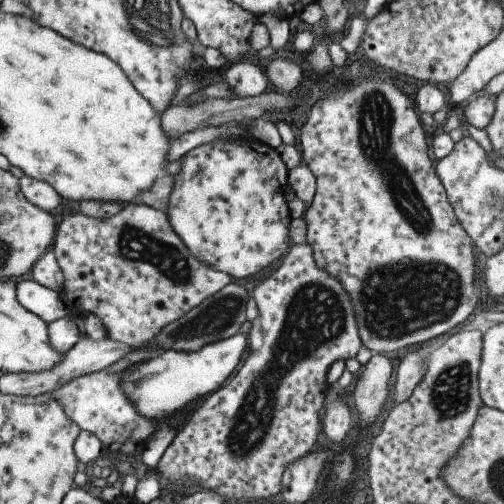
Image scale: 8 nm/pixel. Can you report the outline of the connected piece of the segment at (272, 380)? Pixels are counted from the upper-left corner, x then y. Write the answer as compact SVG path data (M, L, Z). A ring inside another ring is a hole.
M307 242L295 244L292 248L289 248L279 263L280 266L278 266L278 269L274 270L264 282L256 284L256 287L252 290L252 296L255 298L258 307L258 316L252 323L252 328L248 334L248 353L244 356L238 368L234 370L228 377L228 380L222 385L222 388L205 397L201 404L188 416L188 421L178 431L176 438L172 440L172 444L162 453L160 460L158 460L158 466L156 466L156 470L162 476L162 482L194 480L201 486L207 488L207 490L212 490L212 492L220 494L220 496L224 496L227 501L230 498L240 499L240 497L262 498L268 501L269 498L282 492L281 480L284 470L292 462L296 462L302 456L306 456L308 452L312 452L314 446L317 445L318 436L322 432L324 392L329 384L326 381L326 373L330 366L337 360L356 358L358 350L364 346L360 340L360 336L358 336L358 324L356 324L354 308L352 308L352 302L350 302L348 292L344 290L344 286L342 286L342 282L338 278L334 278L332 274L328 274L326 270L322 270L322 268L316 266L312 248L310 248Z

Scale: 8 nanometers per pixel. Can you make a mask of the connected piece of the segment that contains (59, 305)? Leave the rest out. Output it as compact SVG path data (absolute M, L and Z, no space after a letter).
M22 280L15 290L18 302L28 312L40 316L46 324L67 316L67 304L61 293L50 290L33 280Z

